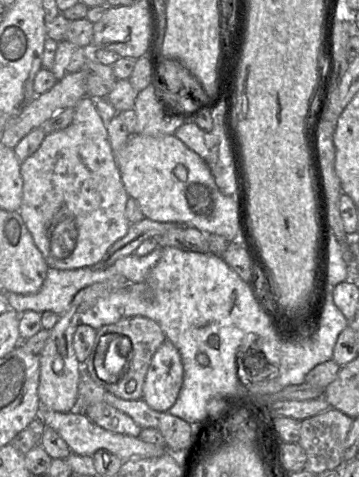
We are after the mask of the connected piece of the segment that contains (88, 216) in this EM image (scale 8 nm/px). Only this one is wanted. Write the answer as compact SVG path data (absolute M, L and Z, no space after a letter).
M85 96L78 102L68 127L46 134L39 149L21 163L21 176L23 195L19 213L49 268L73 270L93 267L115 242L127 234L130 223L125 208L129 196L114 159L107 125L99 116L93 98Z

